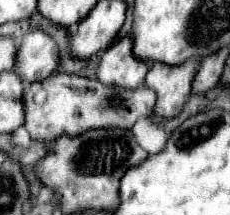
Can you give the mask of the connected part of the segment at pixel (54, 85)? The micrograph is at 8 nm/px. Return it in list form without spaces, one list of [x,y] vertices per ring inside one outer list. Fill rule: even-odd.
[[[57,73],[43,81],[29,83],[25,87],[25,127],[33,139],[49,141],[61,135],[81,135],[89,129],[131,129],[133,123],[141,117],[151,117],[157,93],[147,85],[137,89],[121,89],[123,101],[119,101],[119,91],[115,87],[101,85],[95,77],[81,77],[69,73]]]

